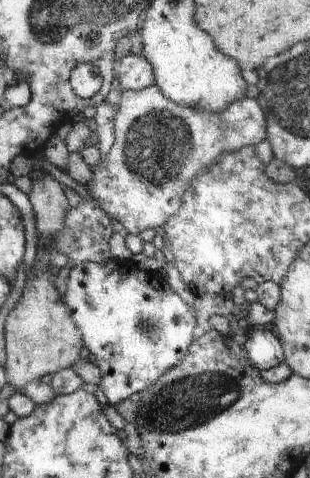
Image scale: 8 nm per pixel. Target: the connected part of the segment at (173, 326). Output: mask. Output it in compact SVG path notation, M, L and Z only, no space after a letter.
M110 258L106 263L78 263L68 274L64 293L73 320L81 329L84 344L101 372L99 388L108 398L108 404L116 406L133 394L152 387L166 371L176 367L189 354L189 347L196 326L194 310L168 286L160 271L140 270L132 260Z

